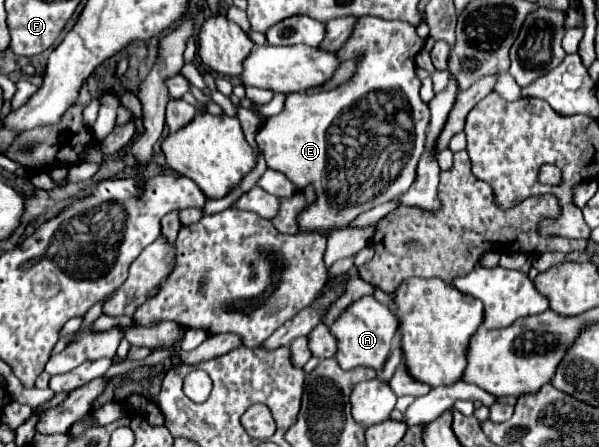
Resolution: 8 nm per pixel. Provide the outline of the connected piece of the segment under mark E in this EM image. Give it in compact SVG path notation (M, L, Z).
M366 16L354 24L350 42L338 50L338 56L360 58L354 76L342 82L338 88L318 94L288 94L286 106L278 116L270 116L258 136L258 150L264 154L268 168L282 172L296 190L314 186L316 200L308 204L296 218L298 232L320 232L348 226L358 214L384 204L410 188L416 176L416 164L424 150L426 128L430 120L428 106L420 100L420 80L416 76L416 54L422 50L424 40L416 36L416 30L404 30L404 26L388 26L388 20Z

